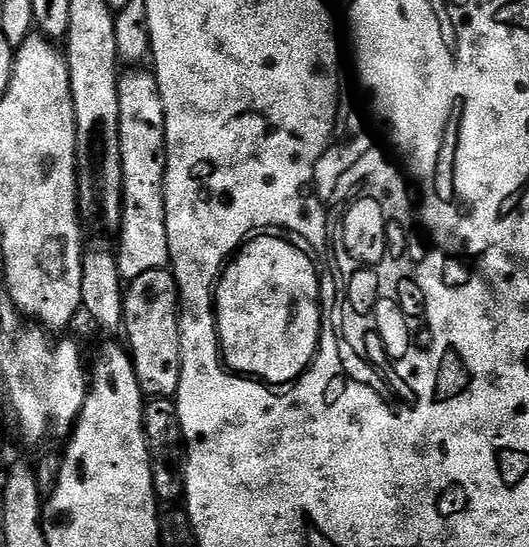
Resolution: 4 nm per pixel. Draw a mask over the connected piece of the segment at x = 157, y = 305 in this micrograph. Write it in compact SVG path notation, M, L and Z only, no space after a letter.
M152 269L148 273L140 273L140 277L125 284L122 296L122 321L127 339L125 342L128 344L136 381L143 396L177 396L180 381L179 310L178 282L169 270Z

